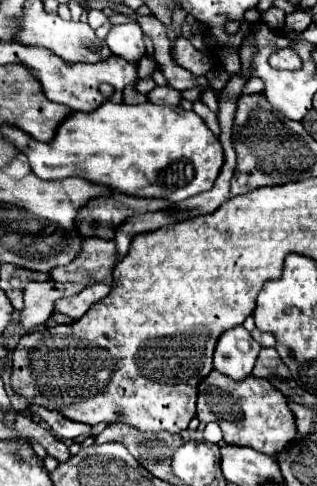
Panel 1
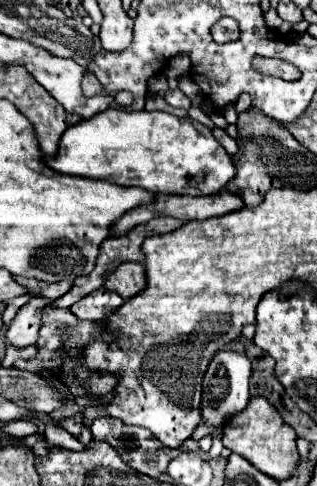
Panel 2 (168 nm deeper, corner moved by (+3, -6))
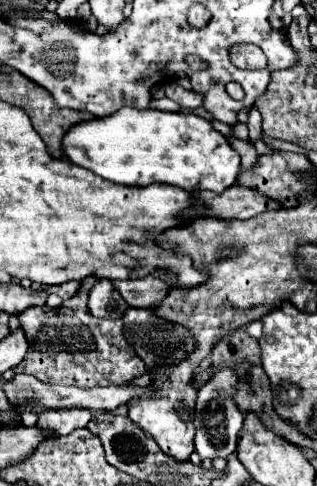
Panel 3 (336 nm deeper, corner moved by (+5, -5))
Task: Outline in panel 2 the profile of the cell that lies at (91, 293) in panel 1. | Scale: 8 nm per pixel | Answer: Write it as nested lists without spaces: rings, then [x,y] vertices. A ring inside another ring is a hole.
[[[98,288],[96,292],[84,296],[80,302],[76,302],[70,310],[74,316],[80,320],[90,320],[90,322],[100,322],[108,314],[112,314],[116,308],[120,308],[124,300],[116,292],[108,292],[104,288]]]

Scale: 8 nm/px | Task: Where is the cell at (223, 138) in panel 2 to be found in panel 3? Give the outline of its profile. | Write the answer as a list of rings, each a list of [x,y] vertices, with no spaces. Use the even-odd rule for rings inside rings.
[[[230,139],[232,147],[240,153],[242,157],[242,169],[250,169],[256,161],[258,161],[258,151],[254,149],[254,143],[252,141],[242,141],[242,139]]]

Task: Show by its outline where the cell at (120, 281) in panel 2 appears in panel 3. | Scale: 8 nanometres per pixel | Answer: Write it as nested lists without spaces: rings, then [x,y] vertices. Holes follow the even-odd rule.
[[[152,275],[134,281],[114,281],[114,287],[130,307],[152,309],[168,295],[168,285]]]

